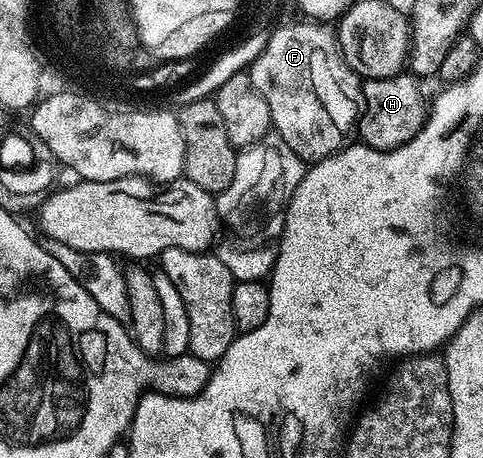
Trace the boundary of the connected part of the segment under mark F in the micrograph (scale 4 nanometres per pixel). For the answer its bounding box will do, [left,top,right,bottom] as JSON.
[249,21,363,165]

